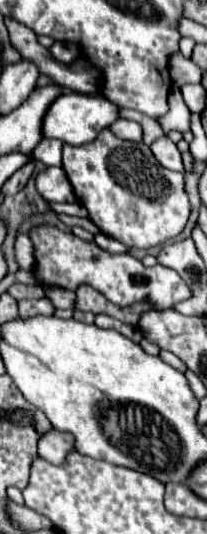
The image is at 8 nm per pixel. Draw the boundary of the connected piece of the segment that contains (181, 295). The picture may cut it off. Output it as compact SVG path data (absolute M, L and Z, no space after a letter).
M39 225L29 231L35 251L35 265L31 269L35 281L43 287L63 287L77 291L79 285L91 285L105 295L117 307L129 307L133 303L149 303L153 309L171 309L175 303L191 297L187 283L165 265L145 267L133 255L113 255L101 249L93 241L83 241L73 233L65 233L55 225Z

